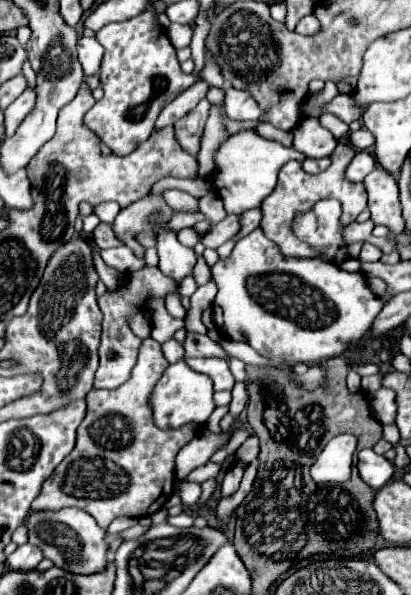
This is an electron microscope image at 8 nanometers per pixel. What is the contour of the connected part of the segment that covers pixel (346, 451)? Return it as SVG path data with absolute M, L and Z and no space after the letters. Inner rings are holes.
M351 434L335 436L311 466L311 478L318 484L341 485L351 478L351 464L357 440Z

